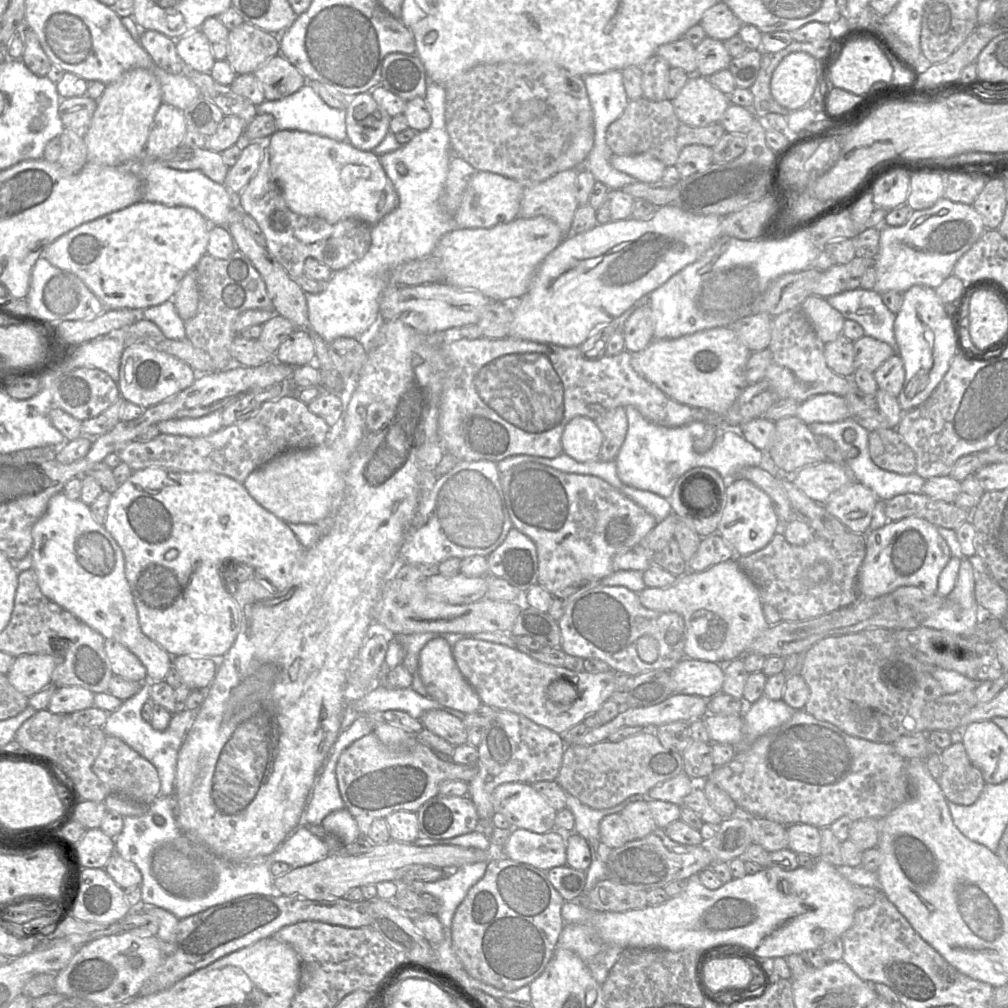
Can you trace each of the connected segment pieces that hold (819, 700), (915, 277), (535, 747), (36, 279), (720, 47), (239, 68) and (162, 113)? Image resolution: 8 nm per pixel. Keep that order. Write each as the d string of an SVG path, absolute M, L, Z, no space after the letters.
M873 628L853 634L829 636L812 645L806 652L800 676L809 688L809 697L804 711L819 720L829 722L845 733L876 743L893 743L901 736L925 733L922 711L930 701L944 693L940 683L931 673L918 673L915 686L899 694L890 691L881 680L880 670L884 662L896 655L901 647L897 644L893 630Z
M945 197L932 207L914 210L901 226L880 227L879 252L875 259L874 291L904 293L914 285L937 288L952 275L956 261L966 253L986 230L983 217L972 205L953 202Z
M498 710L493 721L483 729L481 742L477 746L479 770L468 783L467 796L475 806L479 820L491 820L495 814L493 791L504 783L531 785L556 780L566 745L561 735L509 711Z
M42 254L41 256L37 259L35 265L33 266L32 272L31 272L31 280L30 280L30 286L28 290L28 294L26 296L26 300L29 305L29 310L30 313L28 315L31 315L32 317L36 318L40 322L44 323L45 325L49 325L54 322L61 322L63 320L93 320L95 319L98 315L103 313L105 310L112 310L112 309L106 309L103 304L100 302L100 300L89 290L89 288L84 284L84 282L75 274L71 272L67 272L64 270L61 270L55 266L53 266L47 259L45 259Z
M706 36L695 46L697 75L709 78L711 75L729 67L732 56L721 40Z
M245 22L229 31L226 61L237 75L254 73L277 54L279 35Z
M162 103L156 112L146 144L146 155L157 158L174 152L184 145L188 132L183 111Z

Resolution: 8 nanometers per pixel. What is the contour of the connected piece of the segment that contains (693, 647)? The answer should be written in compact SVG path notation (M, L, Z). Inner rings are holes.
M735 558L720 562L701 572L687 571L674 584L665 588L645 587L638 593L638 597L647 609L675 612L683 617L686 637L685 658L725 665L734 659L741 658L755 638L770 627L764 617L762 601L756 586Z

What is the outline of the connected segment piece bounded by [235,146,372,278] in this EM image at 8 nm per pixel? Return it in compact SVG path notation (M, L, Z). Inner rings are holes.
M267 146L257 172L235 197L238 208L253 217L263 231L268 252L292 278L304 274L304 262L307 258L314 258L336 272L363 258L371 246L372 226L359 219L349 218L330 224L321 218L294 213L273 179Z

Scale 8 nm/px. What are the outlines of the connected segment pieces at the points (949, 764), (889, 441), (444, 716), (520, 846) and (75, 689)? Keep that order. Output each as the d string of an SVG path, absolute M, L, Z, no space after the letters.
M963 742L952 743L939 753L942 773L938 783L946 800L964 806L976 802L985 781L981 771L970 761Z
M896 429L869 432L868 447L872 462L880 469L902 475L915 472L915 454Z
M427 710L419 718L423 729L440 736L452 746L466 744L468 728L459 718L441 710Z
M513 828L502 849L505 857L544 871L567 865L566 841L555 829L538 834Z
M79 686L55 687L47 709L53 714L71 714L94 707L95 694Z

